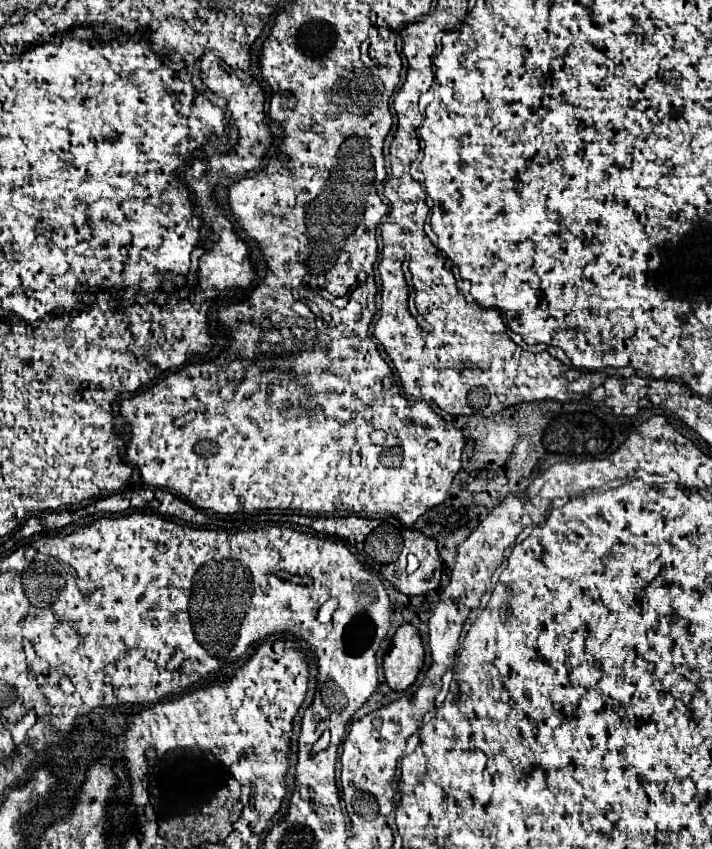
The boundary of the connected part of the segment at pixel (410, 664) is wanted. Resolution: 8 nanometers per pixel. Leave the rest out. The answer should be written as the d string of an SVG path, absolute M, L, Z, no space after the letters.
M399 626L391 640L391 650L383 660L387 684L393 690L407 690L425 662L425 648L415 626Z

